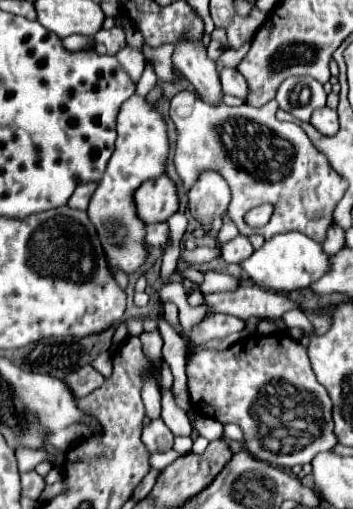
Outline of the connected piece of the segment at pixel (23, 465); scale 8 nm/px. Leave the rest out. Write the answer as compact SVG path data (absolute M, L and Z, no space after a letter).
M16 449L18 471L26 473L32 471L40 461L50 461L50 457L42 449Z

